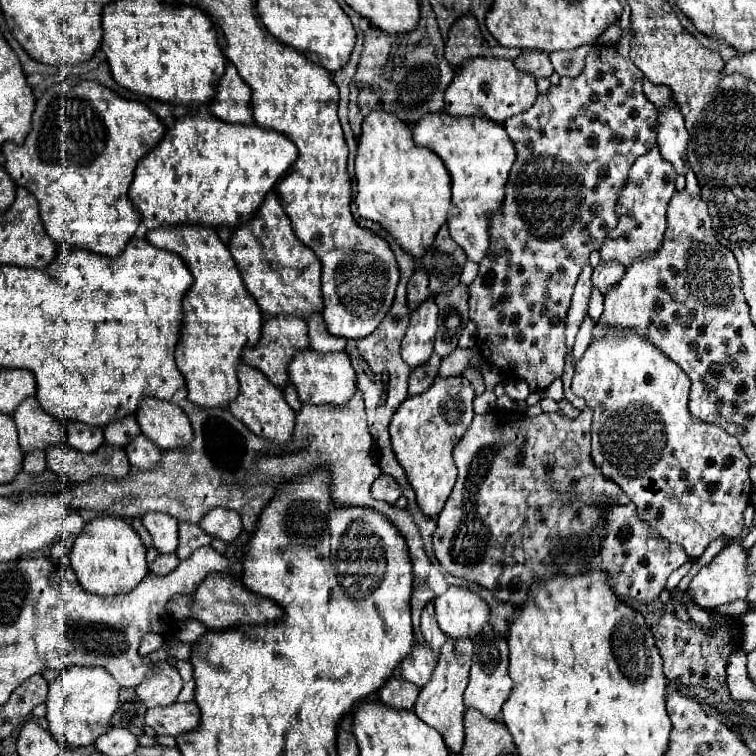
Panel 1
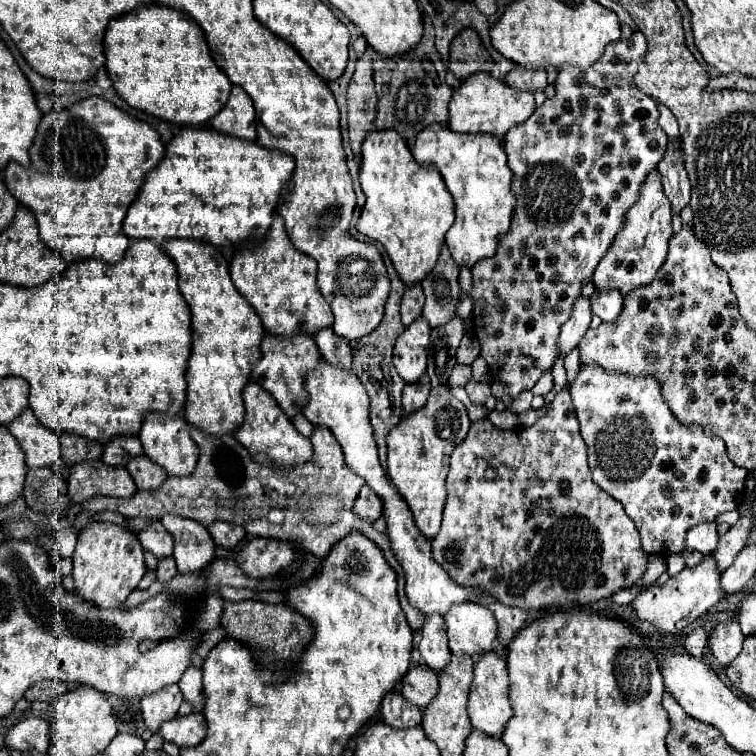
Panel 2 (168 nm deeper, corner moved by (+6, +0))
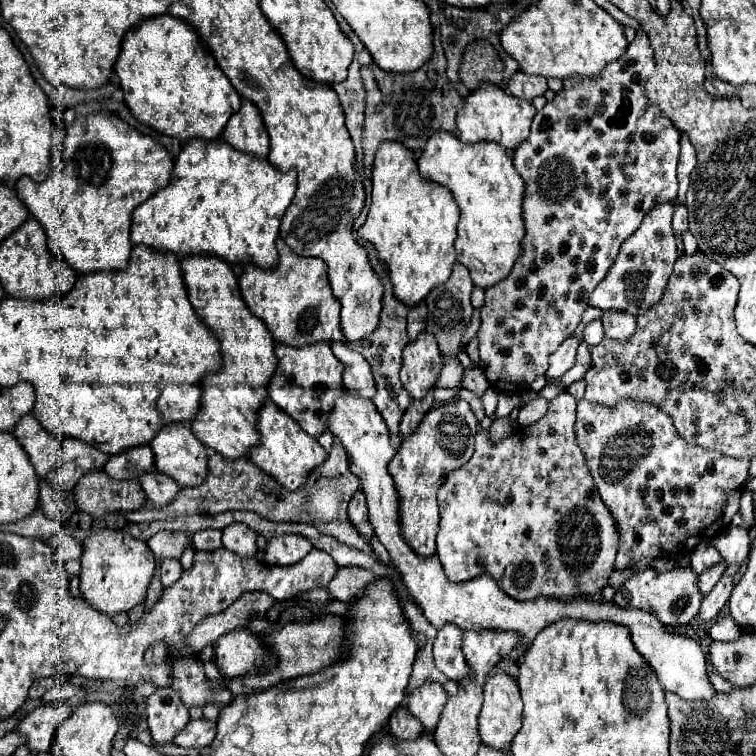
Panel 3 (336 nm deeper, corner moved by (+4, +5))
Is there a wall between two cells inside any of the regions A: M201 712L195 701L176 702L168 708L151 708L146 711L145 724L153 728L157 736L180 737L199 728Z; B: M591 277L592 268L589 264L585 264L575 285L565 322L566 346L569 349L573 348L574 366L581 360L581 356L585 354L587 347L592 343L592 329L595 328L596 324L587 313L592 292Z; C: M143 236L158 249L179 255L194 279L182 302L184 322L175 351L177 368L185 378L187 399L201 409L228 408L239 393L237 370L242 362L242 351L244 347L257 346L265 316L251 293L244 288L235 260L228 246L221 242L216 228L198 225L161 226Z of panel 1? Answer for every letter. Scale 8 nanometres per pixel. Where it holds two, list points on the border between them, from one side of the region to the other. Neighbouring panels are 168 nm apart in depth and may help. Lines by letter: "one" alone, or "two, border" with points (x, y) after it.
A: one
B: two, border (587, 315), (576, 332), (572, 347)
C: one

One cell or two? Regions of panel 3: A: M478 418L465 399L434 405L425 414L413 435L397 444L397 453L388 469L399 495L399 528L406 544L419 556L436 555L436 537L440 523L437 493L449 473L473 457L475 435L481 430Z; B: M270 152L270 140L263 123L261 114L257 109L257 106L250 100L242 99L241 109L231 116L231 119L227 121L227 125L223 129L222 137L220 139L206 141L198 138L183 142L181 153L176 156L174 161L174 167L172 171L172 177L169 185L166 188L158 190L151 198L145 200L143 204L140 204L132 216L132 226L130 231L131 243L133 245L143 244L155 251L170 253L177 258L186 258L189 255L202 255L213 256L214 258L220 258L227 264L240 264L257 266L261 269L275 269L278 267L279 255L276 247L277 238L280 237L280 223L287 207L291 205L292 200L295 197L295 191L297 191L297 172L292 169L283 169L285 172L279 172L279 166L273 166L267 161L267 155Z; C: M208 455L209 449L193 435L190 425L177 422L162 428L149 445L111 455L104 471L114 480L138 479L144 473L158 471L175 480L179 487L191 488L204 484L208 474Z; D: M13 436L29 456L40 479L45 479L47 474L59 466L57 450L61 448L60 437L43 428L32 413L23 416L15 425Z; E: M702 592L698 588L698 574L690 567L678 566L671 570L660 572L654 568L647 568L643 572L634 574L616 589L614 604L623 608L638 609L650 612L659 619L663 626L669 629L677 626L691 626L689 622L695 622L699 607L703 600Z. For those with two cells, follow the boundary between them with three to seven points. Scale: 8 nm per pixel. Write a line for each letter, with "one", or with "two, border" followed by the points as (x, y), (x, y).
A: one
B: two, border (221, 138), (240, 151), (250, 152), (253, 155), (266, 159)
C: two, border (148, 445), (153, 452), (156, 470)
D: one
E: one

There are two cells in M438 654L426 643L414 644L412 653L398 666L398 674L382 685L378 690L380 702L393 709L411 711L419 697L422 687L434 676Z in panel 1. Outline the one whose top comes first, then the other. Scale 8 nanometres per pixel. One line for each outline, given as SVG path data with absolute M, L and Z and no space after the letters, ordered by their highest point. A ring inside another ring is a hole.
M426 643L414 644L412 653L401 661L397 671L404 681L409 681L416 688L422 689L434 676L435 666L437 666L438 654L433 653L433 650Z
M399 674L391 676L391 679L378 690L380 702L393 709L411 711L419 697L420 689L415 685L404 681Z

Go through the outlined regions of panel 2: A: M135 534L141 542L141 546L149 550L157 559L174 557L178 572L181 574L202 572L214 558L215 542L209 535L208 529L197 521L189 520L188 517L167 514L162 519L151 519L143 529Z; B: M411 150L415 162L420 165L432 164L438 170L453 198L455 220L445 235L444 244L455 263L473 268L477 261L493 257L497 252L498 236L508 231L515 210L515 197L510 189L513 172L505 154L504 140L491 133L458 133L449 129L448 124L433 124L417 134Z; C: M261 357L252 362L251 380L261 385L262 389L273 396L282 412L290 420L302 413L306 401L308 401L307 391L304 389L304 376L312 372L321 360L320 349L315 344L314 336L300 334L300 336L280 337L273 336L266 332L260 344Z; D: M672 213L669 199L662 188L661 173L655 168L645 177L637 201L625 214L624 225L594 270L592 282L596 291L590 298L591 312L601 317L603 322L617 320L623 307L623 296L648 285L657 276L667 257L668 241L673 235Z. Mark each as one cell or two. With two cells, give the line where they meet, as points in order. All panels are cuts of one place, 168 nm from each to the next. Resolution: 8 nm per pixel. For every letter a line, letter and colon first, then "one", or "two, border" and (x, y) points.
A: two, border (160, 519), (160, 523), (172, 537), (172, 555)
B: one
C: one
D: two, border (596, 290), (616, 288), (622, 296)

